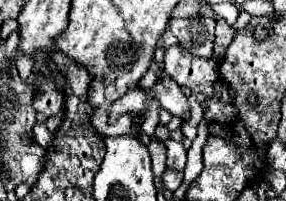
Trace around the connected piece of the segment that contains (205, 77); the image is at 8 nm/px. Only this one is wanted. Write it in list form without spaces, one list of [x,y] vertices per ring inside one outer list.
[[[173,45],[165,49],[165,71],[179,83],[207,97],[213,95],[213,81],[217,79],[217,63],[209,59],[195,57],[181,45]]]

